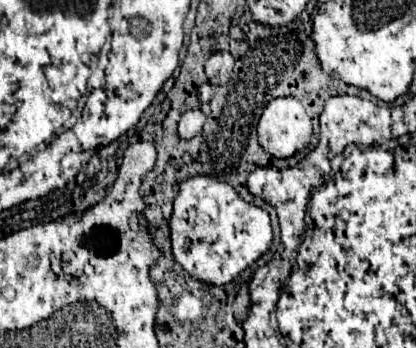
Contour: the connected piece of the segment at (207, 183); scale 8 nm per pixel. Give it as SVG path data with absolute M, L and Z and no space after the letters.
M197 174L179 184L171 216L175 262L207 284L227 284L271 248L269 212L245 202L237 190L209 174Z

